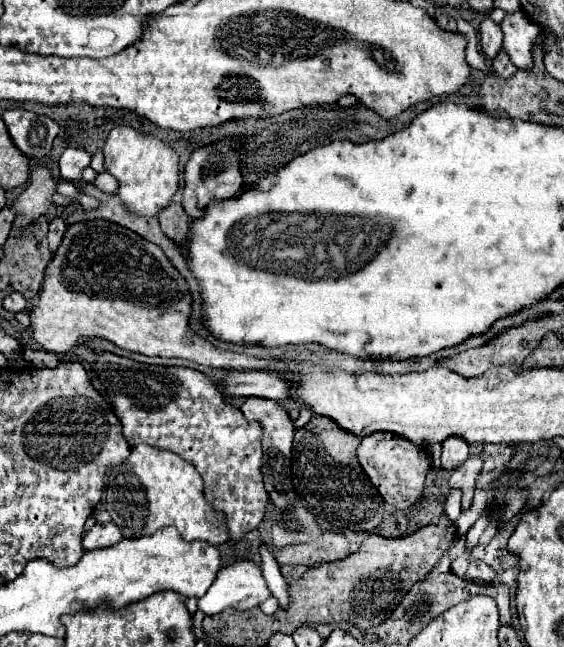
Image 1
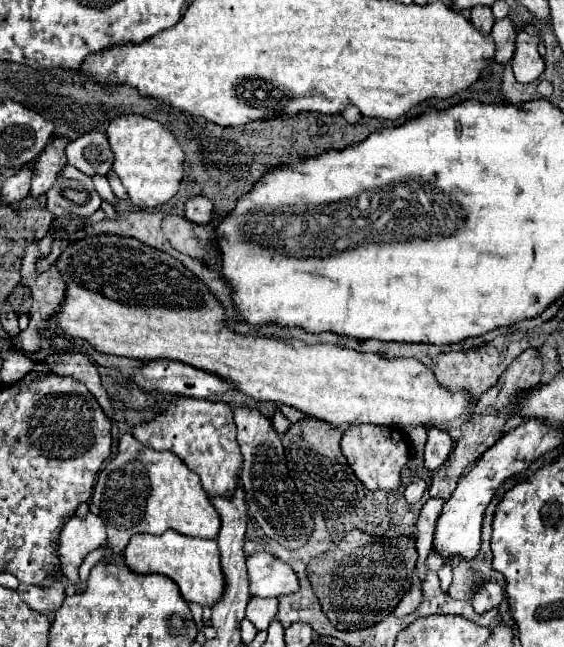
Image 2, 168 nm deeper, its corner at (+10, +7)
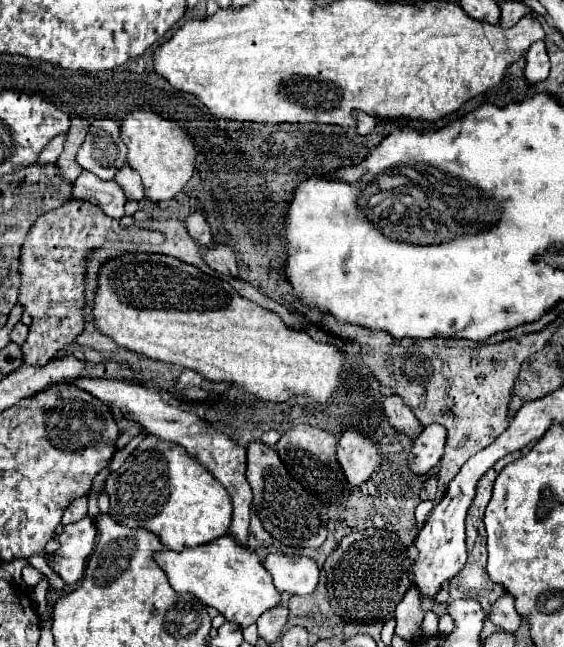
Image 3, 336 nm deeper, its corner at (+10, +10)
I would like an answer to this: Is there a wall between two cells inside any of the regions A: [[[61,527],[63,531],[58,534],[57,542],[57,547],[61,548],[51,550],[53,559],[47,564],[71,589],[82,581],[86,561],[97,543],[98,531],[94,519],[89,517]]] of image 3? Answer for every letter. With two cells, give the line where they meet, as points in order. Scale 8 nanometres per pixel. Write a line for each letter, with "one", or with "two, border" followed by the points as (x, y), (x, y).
A: one

